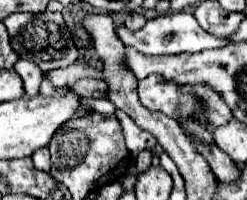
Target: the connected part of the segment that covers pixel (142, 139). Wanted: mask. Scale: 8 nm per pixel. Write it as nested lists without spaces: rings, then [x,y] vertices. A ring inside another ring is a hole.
[[[116,110],[114,116],[118,118],[118,122],[120,122],[120,126],[122,126],[122,132],[124,132],[124,138],[126,138],[126,146],[128,146],[128,150],[130,150],[132,156],[136,156],[142,148],[154,148],[154,146],[156,146],[154,136],[150,136],[150,134],[144,132],[144,130],[140,130],[140,128],[130,120],[130,116],[128,116],[126,112]]]

